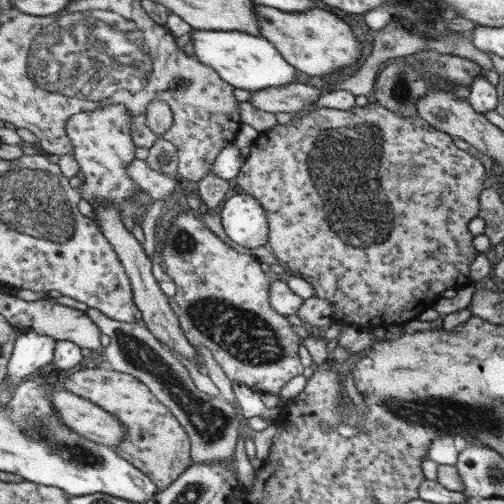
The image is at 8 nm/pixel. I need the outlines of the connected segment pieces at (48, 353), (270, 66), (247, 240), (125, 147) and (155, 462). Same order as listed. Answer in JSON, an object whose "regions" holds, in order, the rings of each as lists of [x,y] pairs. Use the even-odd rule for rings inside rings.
{"regions":[[[[25,331],[15,339],[13,350],[9,357],[2,384],[6,384],[6,391],[13,396],[13,391],[19,383],[29,378],[32,372],[40,370],[44,364],[52,362],[53,346],[56,340],[47,335]]],[[[231,30],[203,31],[189,33],[193,53],[197,60],[207,65],[219,75],[219,78],[233,89],[243,89],[249,93],[272,87],[292,84],[298,77],[298,70],[287,64],[277,49],[261,36]]],[[[236,193],[223,202],[218,215],[229,242],[249,249],[267,242],[265,211],[255,197]]],[[[109,104],[104,108],[93,108],[73,114],[65,122],[65,134],[72,146],[79,172],[83,174],[80,198],[91,204],[111,204],[119,213],[127,198],[139,192],[133,179],[125,173],[125,168],[133,160],[133,141],[131,140],[131,115],[121,104]]],[[[93,365],[67,375],[65,391],[81,396],[113,415],[123,429],[125,437],[117,447],[109,447],[127,460],[134,468],[145,474],[159,489],[164,489],[182,474],[189,463],[189,442],[183,428],[171,411],[161,404],[145,384],[133,376],[117,372],[106,366]]]]}

